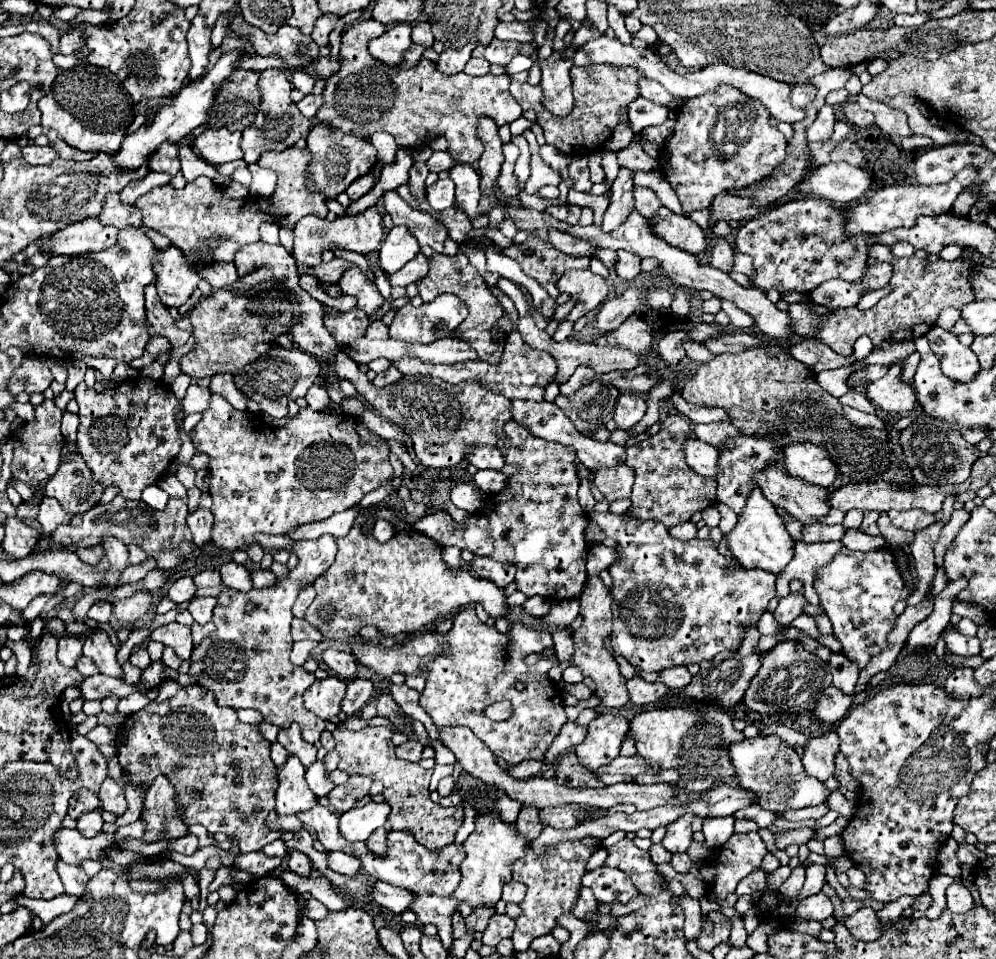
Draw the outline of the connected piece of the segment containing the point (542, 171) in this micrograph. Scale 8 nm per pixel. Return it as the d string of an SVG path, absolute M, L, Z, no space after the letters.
M525 130L525 138L527 138L527 142L529 142L529 148L531 148L531 176L529 176L529 180L525 182L525 192L527 194L535 194L541 186L545 186L545 184L553 184L553 186L557 186L559 184L559 180L561 180L561 176L557 174L557 172L553 172L545 162L543 162L543 158L539 156L539 144L537 144L537 140L535 140L535 134L531 132L531 130Z

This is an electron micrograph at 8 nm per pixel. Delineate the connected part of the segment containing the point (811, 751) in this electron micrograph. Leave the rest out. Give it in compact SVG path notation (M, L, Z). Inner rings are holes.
M827 732L825 736L819 738L809 738L805 744L805 754L803 754L803 768L807 776L817 778L819 782L825 782L827 778L835 776L835 764L833 758L839 750L839 740L835 732Z

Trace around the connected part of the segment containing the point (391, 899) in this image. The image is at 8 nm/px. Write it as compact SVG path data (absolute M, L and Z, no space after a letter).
M375 882L373 898L379 906L383 906L383 908L395 912L395 914L401 914L401 912L409 910L411 902L415 900L415 894L407 892L405 888L387 884L387 882Z

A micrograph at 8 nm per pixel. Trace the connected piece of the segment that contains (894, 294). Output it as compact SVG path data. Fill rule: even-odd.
M875 244L869 248L867 264L873 266L877 262L889 262L893 266L891 292L871 310L861 312L857 306L829 310L827 314L817 314L815 306L809 302L791 304L789 314L793 316L793 328L797 328L797 336L801 338L817 338L823 340L831 350L841 356L851 356L851 348L859 336L869 336L873 346L881 346L883 342L901 342L901 340L917 340L925 336L937 322L943 308L963 310L969 302L973 302L973 286L971 286L971 270L975 264L971 260L955 260L955 262L929 262L911 258L895 258L891 254L891 246Z

